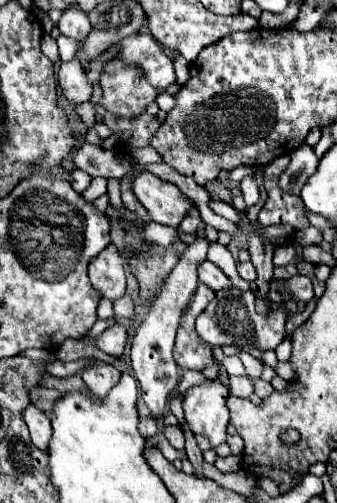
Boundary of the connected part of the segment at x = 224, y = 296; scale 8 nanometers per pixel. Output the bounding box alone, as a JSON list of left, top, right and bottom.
[197,286,285,358]

